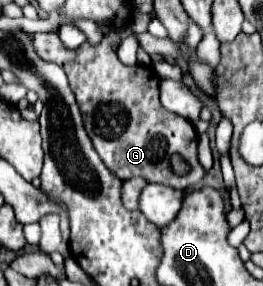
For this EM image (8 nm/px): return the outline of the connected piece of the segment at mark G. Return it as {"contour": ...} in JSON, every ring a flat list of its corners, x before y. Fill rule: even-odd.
{"contour":[[109,30,97,46,85,42,77,50,69,50,53,32,31,34,31,44,35,46,35,52,39,52,39,58,55,62,65,70,81,110,85,130,101,160,115,176,123,180,143,176,149,182,165,184,177,190,197,186,205,176,205,168,197,160,195,126,187,118,177,116,161,106,159,76,151,68,125,66,117,58,115,46,119,42,119,34],[173,154,181,154,191,164,193,170,187,176,177,176,171,172,169,158]]}

